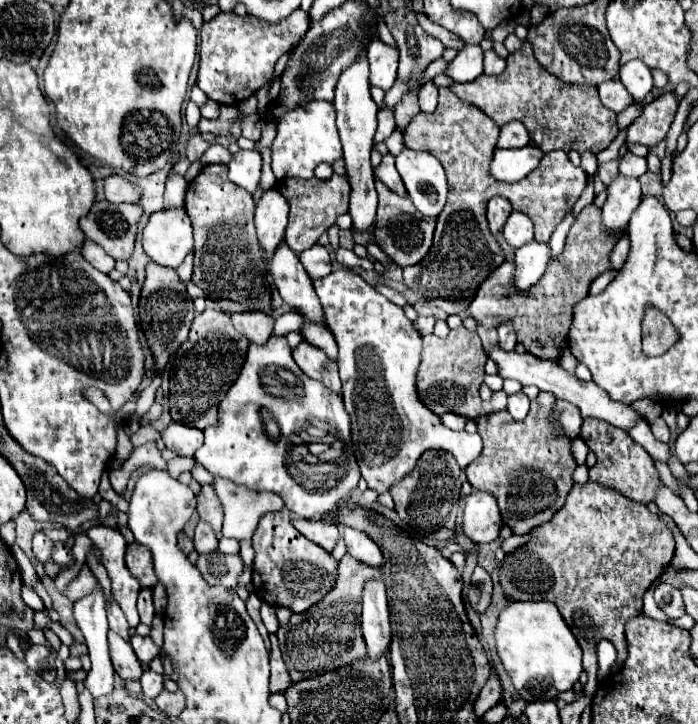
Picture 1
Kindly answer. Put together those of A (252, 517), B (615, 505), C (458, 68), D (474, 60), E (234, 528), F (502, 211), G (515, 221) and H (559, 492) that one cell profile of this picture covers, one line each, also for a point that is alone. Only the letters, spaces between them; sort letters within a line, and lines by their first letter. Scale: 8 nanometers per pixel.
A E
B
C D
F
G
H

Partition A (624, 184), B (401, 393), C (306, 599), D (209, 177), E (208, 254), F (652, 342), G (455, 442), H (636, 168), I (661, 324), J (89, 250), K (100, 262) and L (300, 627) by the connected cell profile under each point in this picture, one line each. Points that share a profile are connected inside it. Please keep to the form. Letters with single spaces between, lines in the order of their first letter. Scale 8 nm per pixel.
A
B G
C
D E
F I
H
J K
L

